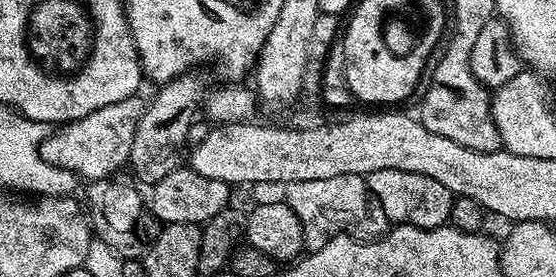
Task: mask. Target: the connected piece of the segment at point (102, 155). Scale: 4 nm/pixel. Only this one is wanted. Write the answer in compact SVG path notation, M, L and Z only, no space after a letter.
M142 96L121 99L121 103L109 103L101 111L93 111L76 121L68 121L56 131L48 132L41 143L39 154L53 167L68 169L76 178L96 181L118 174L118 169L128 164L133 147L133 135L145 108Z

